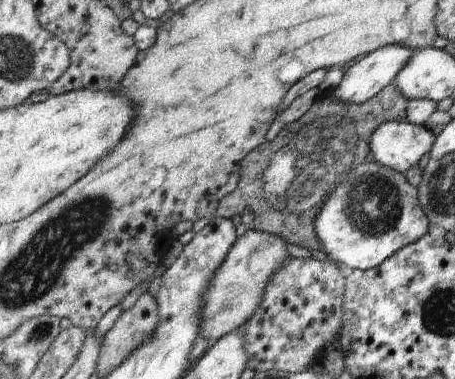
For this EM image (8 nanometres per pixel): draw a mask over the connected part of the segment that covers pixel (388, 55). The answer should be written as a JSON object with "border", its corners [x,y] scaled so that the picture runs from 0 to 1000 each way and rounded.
{"border":[[[848,119],[802,145],[793,161],[758,187],[745,224],[732,235],[734,256],[763,274],[798,274],[824,256],[844,230],[864,222],[868,201],[912,132],[879,119]]]}

